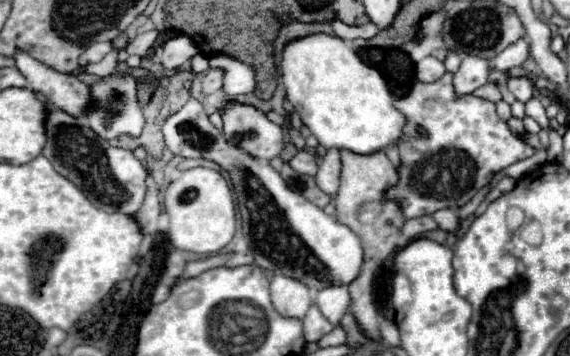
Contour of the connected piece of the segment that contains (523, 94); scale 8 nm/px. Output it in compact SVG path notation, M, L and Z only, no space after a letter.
M523 76L523 78L507 78L507 86L515 94L515 98L521 100L521 102L527 102L527 100L533 98L533 82L527 76Z

